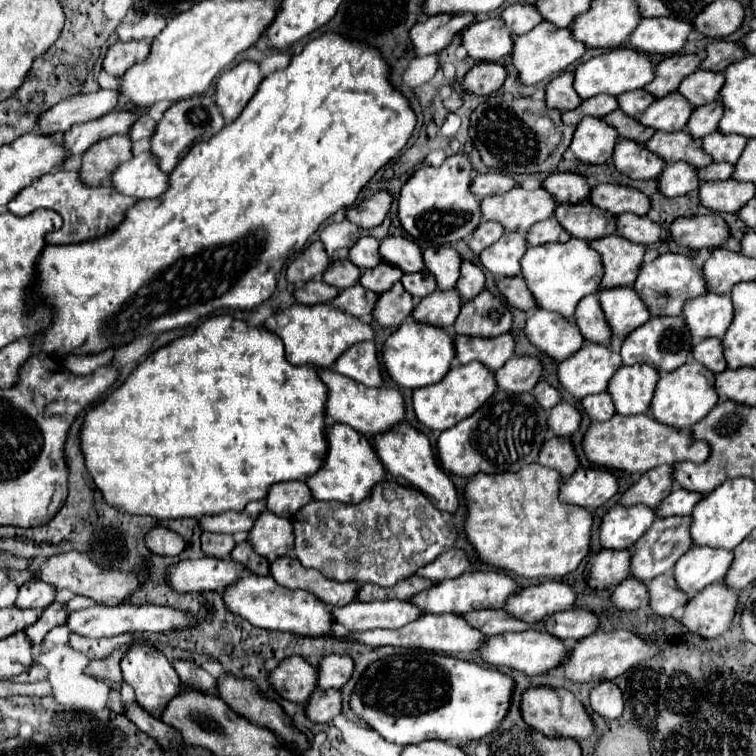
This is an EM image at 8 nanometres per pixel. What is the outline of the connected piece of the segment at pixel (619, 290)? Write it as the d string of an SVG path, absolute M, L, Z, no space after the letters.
M612 287L598 291L600 305L612 331L618 339L624 339L636 327L644 325L650 319L650 311L634 291L634 287Z

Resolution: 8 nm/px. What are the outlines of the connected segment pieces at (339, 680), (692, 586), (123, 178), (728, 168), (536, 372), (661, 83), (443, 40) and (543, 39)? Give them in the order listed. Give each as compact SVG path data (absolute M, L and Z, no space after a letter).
M328 655L320 661L320 689L340 689L344 687L354 671L354 659L348 655Z
M694 545L688 553L684 553L678 559L674 567L674 577L678 581L678 587L686 593L696 595L704 587L720 583L722 577L726 577L732 559L734 553L728 549Z
M144 151L130 161L122 163L118 171L108 179L108 183L114 189L120 189L120 193L148 199L148 197L160 197L168 189L168 177L160 167L156 157L150 151Z
M712 163L712 165L700 169L700 177L702 177L702 181L730 179L732 173L734 173L734 165L730 165L730 163Z
M534 355L512 357L504 367L496 371L498 389L510 393L526 393L532 391L542 375L542 361Z
M670 55L660 61L656 67L656 77L650 85L646 85L646 91L650 91L654 97L664 97L668 93L674 93L684 77L700 69L702 59L698 55Z
M440 13L418 21L410 31L410 39L414 43L416 55L422 57L430 53L440 53L450 45L454 35L458 35L472 23L474 23L472 13L462 13L462 15Z
M542 21L540 25L536 25L532 31L528 31L526 35L520 35L514 39L514 51L512 51L512 63L516 65L520 79L526 85L534 85L554 73L564 71L570 63L574 63L576 59L580 59L586 51L586 45L582 41L576 41L572 35L570 27L556 27L550 21Z

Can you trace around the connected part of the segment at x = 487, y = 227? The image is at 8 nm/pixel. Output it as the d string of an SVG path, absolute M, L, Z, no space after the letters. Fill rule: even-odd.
M482 221L482 225L478 225L474 235L468 239L468 245L470 245L470 249L474 253L480 253L488 245L496 243L502 235L504 235L504 227L500 223L496 223L496 221Z

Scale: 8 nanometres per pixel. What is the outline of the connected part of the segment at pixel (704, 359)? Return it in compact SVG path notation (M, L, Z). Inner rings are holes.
M704 339L702 343L694 345L694 359L708 367L714 373L720 373L726 369L726 359L724 359L724 347L720 339Z

